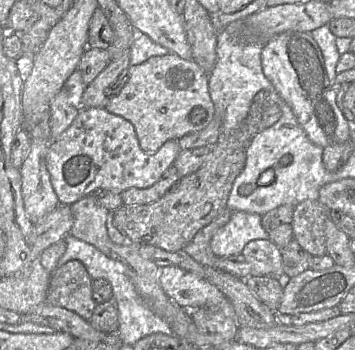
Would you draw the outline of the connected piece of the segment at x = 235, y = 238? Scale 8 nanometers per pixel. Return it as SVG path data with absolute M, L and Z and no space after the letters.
M234 211L228 223L212 236L210 241L212 253L216 257L238 255L250 241L268 239L261 219L262 216L256 213Z

